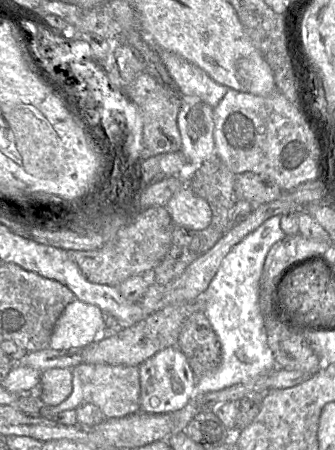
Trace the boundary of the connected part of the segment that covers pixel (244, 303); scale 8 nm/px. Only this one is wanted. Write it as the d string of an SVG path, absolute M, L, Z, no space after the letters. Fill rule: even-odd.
M274 215L237 243L222 260L221 265L203 292L203 311L209 319L221 343L222 362L218 369L211 374L197 377L196 386L188 404L181 410L172 413L174 432L185 431L191 419L202 412L198 406L198 398L205 393L220 391L227 387L253 379L259 375L269 375L277 368L272 350L267 343L264 317L260 310L260 279L263 265L270 248L286 235L280 227L281 215Z

